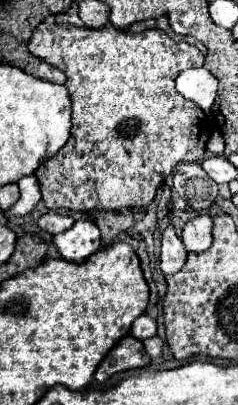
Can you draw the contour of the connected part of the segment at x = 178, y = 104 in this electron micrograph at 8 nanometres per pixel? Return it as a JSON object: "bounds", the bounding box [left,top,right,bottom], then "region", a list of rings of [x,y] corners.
{"bounds":[28,23,212,211],"region":[[[40,23],[28,43],[28,51],[44,63],[58,67],[66,75],[66,87],[72,97],[70,139],[34,173],[40,185],[42,201],[48,209],[66,207],[72,211],[92,211],[150,205],[160,185],[172,175],[178,163],[202,159],[212,133],[210,123],[204,111],[200,111],[196,103],[184,99],[174,87],[174,79],[180,71],[204,65],[204,55],[194,45],[186,41],[176,43],[166,37],[164,31],[156,29],[126,33],[114,29],[110,23],[102,29]]]}

